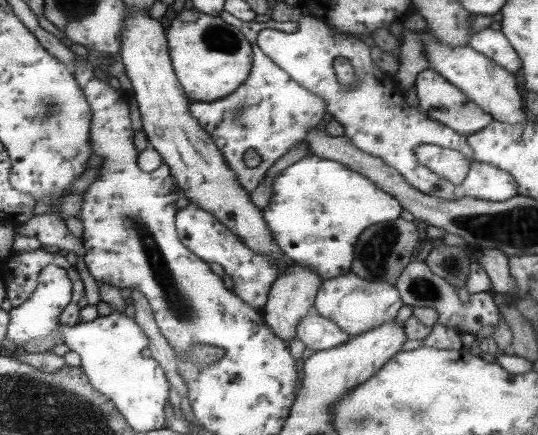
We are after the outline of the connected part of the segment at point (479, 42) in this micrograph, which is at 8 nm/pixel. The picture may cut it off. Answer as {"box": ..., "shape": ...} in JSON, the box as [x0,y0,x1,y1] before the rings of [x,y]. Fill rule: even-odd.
{"box":[467,27,521,73],"shape":[[[489,27],[489,29],[483,29],[479,33],[473,33],[469,37],[467,45],[471,45],[475,51],[483,53],[485,57],[489,57],[491,61],[495,61],[497,65],[505,67],[511,73],[521,69],[519,55],[515,53],[513,45],[507,41],[507,37],[501,31],[493,31]]]}

